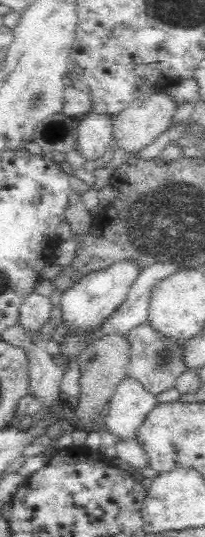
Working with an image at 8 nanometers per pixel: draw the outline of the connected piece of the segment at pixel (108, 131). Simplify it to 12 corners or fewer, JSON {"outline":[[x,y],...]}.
{"outline":[[92,112],[77,119],[74,149],[100,164],[112,142],[112,120]]}

